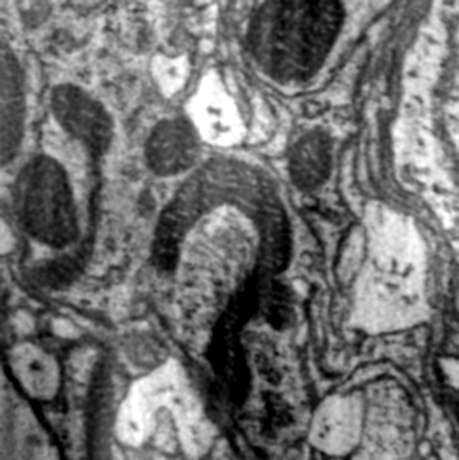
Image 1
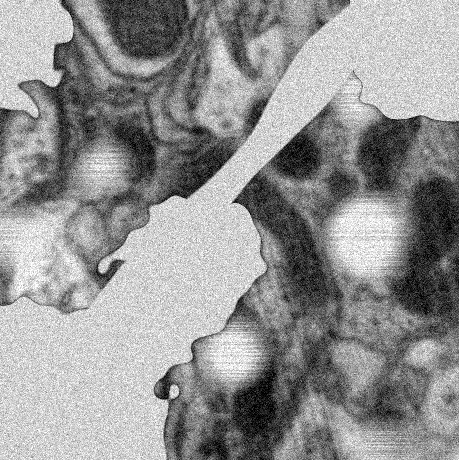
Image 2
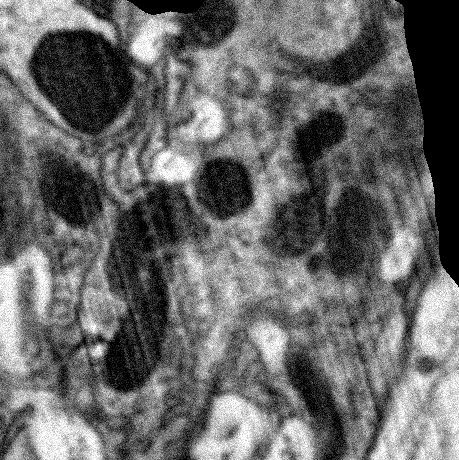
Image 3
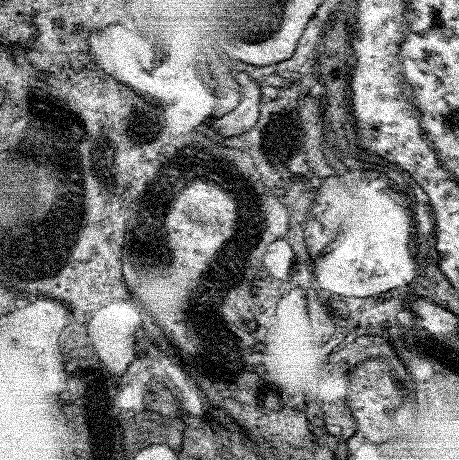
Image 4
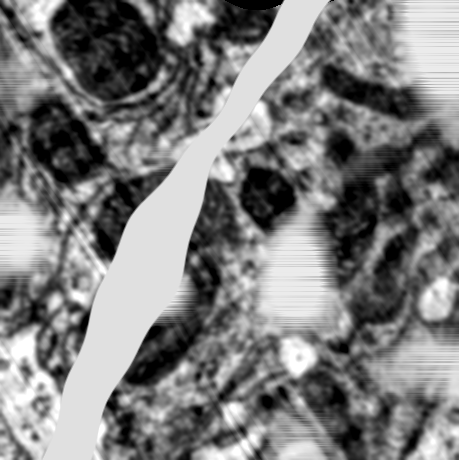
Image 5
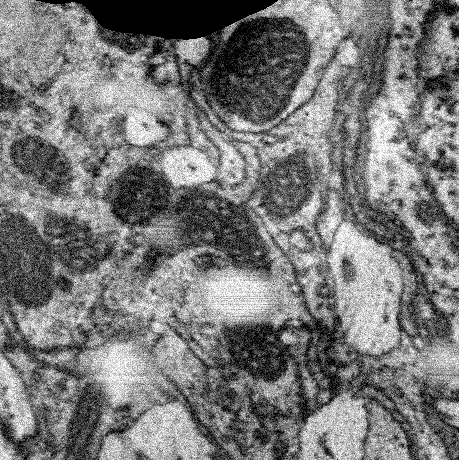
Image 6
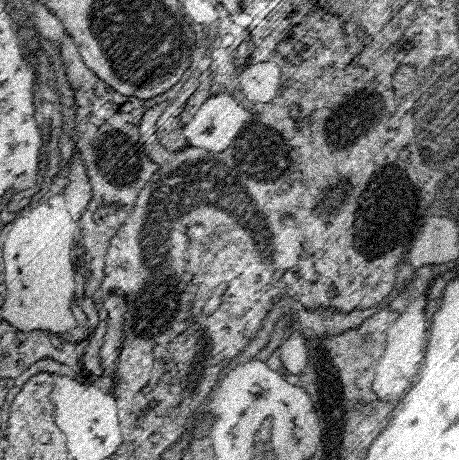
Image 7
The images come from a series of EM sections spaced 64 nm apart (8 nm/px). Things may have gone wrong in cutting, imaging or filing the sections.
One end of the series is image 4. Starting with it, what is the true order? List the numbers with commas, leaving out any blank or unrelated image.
4, 2, 1, 7, 6, 3, 5

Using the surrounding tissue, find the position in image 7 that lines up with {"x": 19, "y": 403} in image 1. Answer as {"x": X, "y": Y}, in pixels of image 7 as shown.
{"x": 409, "y": 413}

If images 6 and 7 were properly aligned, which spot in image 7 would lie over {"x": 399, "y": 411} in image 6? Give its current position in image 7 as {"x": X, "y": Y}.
{"x": 15, "y": 382}

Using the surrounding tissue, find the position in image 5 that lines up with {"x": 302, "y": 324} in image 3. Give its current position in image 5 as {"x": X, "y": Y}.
{"x": 334, "y": 353}

